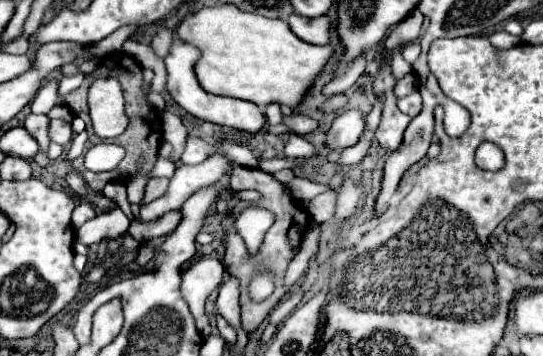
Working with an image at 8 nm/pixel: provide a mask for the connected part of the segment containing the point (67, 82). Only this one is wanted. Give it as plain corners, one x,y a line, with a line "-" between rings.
76,72
76,74
72,74
72,76
64,76
64,78
60,80
60,96
62,96
62,94
68,94
68,92
74,90
74,88
78,88
84,78
86,78
86,72

